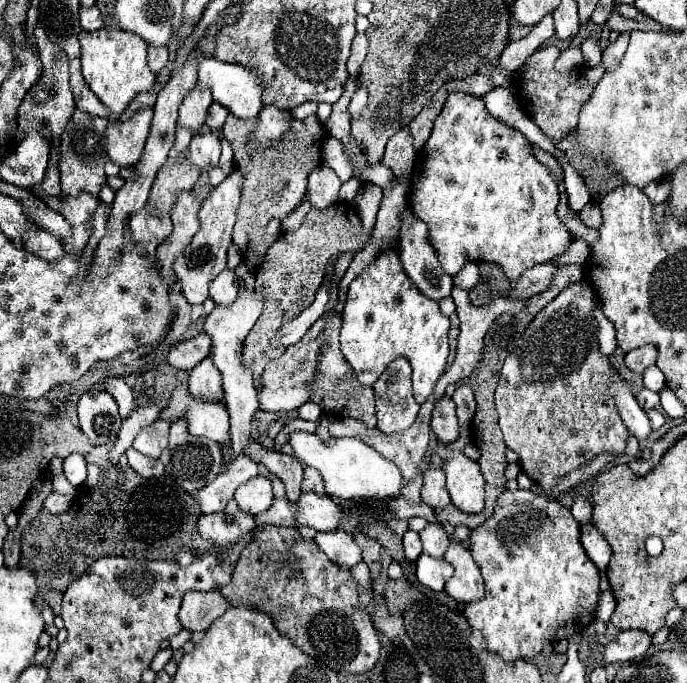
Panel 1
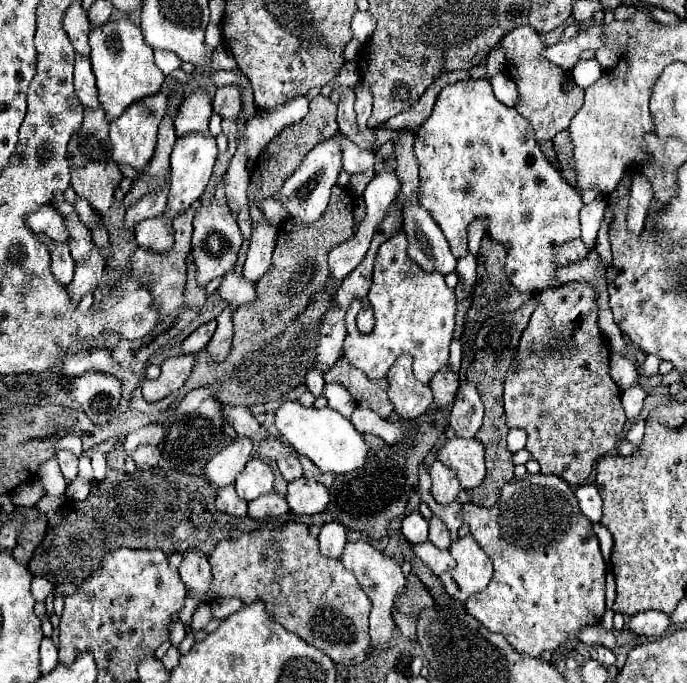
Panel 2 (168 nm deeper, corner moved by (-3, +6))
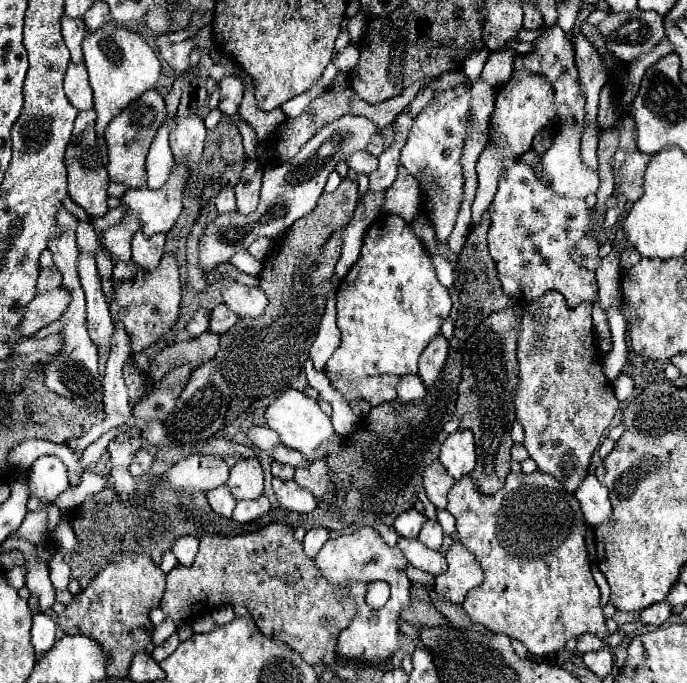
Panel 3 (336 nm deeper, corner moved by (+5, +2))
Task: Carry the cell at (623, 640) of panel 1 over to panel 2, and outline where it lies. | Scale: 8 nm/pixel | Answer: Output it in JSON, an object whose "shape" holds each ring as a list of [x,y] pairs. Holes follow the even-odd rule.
{"shape":[[[639,612],[629,620],[629,630],[637,636],[661,636],[669,628],[669,616],[663,612]]]}

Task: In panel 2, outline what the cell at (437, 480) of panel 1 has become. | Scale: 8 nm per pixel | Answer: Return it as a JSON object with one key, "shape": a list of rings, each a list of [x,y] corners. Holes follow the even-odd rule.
{"shape":[[[439,460],[433,462],[433,466],[429,468],[429,474],[431,474],[431,482],[433,482],[433,486],[431,486],[433,498],[439,504],[453,502],[455,496],[457,496],[457,492],[461,490],[457,476],[445,464],[441,464]]]}

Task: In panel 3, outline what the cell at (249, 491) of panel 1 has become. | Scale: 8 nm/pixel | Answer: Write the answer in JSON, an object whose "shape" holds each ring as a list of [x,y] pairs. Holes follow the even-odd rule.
{"shape":[[[255,458],[239,460],[229,472],[227,486],[231,488],[235,500],[259,498],[263,494],[263,470],[259,460]]]}

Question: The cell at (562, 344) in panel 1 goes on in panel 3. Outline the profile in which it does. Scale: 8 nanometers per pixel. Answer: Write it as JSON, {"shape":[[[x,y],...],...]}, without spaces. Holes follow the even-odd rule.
{"shape":[[[547,292],[539,300],[525,304],[517,340],[517,358],[519,392],[515,396],[515,414],[525,430],[523,444],[541,472],[555,476],[567,488],[567,492],[575,492],[587,476],[591,456],[601,444],[601,436],[619,408],[613,386],[601,370],[601,352],[593,338],[591,304],[583,302],[571,308],[559,292]]]}

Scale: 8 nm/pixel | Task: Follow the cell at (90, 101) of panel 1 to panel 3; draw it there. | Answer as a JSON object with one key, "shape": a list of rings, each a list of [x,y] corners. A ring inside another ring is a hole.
{"shape":[[[69,62],[67,74],[65,74],[65,94],[77,110],[93,108],[93,90],[91,90],[91,84],[87,78],[85,64]]]}

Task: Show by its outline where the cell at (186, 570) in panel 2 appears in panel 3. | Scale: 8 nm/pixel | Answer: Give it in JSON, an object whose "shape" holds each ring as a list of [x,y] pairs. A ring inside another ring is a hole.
{"shape":[[[183,536],[173,546],[173,552],[181,564],[191,564],[195,560],[197,550],[199,550],[199,540],[195,536]]]}

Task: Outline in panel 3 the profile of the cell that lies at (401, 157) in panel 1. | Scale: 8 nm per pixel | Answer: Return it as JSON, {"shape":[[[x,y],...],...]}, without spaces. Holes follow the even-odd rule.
{"shape":[[[399,166],[395,182],[391,184],[391,188],[387,188],[383,212],[403,216],[407,222],[411,222],[419,214],[419,200],[421,200],[421,190],[417,178],[413,178],[403,166]]]}

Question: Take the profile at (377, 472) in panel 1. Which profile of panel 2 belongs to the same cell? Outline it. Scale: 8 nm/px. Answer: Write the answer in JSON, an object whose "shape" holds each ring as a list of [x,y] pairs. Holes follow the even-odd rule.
{"shape":[[[285,402],[275,412],[275,426],[283,438],[297,450],[297,454],[307,456],[325,474],[349,474],[363,468],[371,456],[371,446],[365,442],[363,434],[355,426],[331,408],[303,408],[299,402]]]}

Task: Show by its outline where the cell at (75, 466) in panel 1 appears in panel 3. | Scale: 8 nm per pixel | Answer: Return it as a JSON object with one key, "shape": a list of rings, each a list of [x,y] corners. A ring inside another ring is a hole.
{"shape":[[[41,456],[27,470],[29,496],[37,496],[43,502],[53,502],[61,492],[69,488],[67,468],[57,456]]]}

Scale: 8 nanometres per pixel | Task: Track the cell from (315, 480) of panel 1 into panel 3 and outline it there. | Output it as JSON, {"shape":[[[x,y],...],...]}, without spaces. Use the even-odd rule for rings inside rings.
{"shape":[[[327,458],[309,462],[305,466],[297,466],[295,468],[295,482],[307,490],[311,490],[311,494],[319,500],[323,498],[327,486],[329,486],[329,464]]]}

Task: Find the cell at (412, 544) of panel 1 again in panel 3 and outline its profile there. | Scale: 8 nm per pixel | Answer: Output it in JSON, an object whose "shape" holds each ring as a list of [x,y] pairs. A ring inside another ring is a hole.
{"shape":[[[411,508],[411,510],[407,510],[407,512],[403,512],[403,514],[399,514],[397,518],[395,518],[395,522],[393,522],[393,528],[399,532],[399,536],[403,536],[403,538],[417,538],[417,534],[419,534],[419,530],[421,530],[421,526],[425,524],[425,516],[421,514],[421,512],[417,512],[415,508]]]}

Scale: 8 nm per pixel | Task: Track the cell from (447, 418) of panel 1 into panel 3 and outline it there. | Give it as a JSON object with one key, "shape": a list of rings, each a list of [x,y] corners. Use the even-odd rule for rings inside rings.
{"shape":[[[437,334],[423,350],[419,358],[419,376],[427,388],[437,380],[439,372],[443,370],[445,360],[447,360],[447,348],[449,348],[447,338],[443,334]]]}

